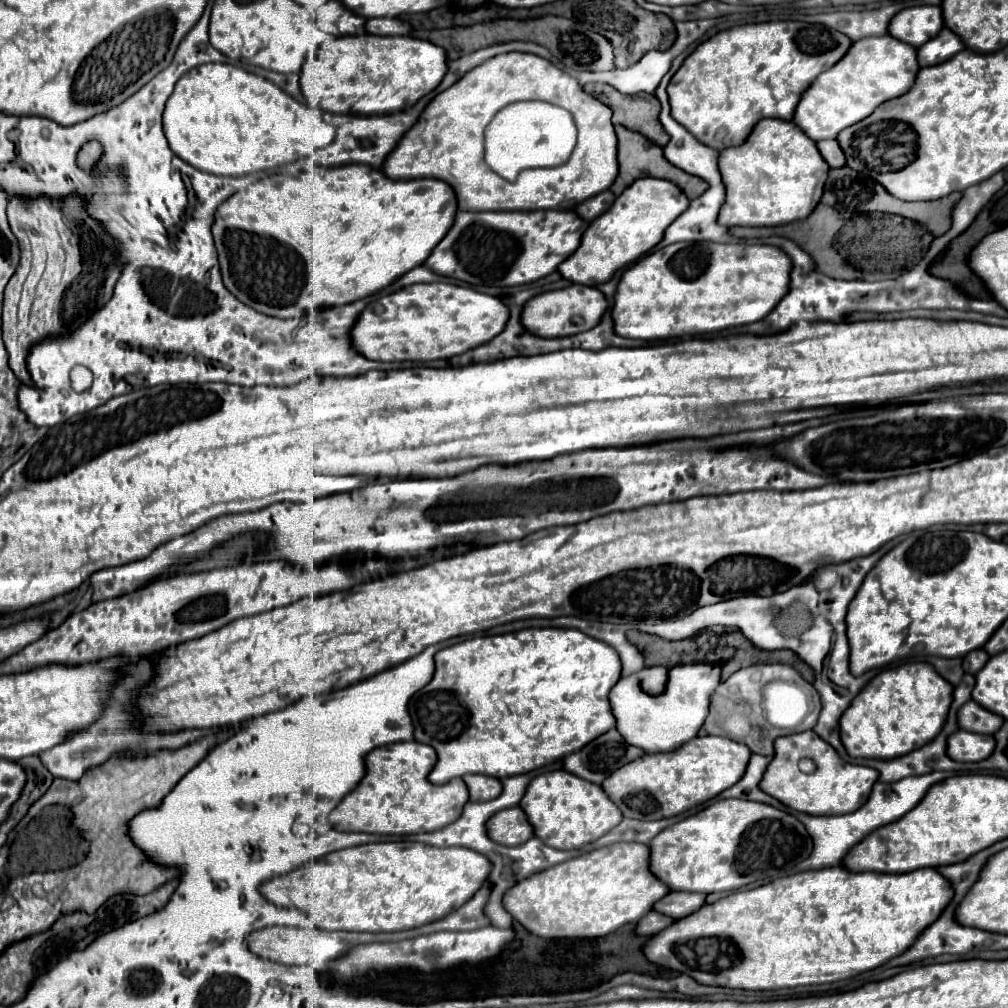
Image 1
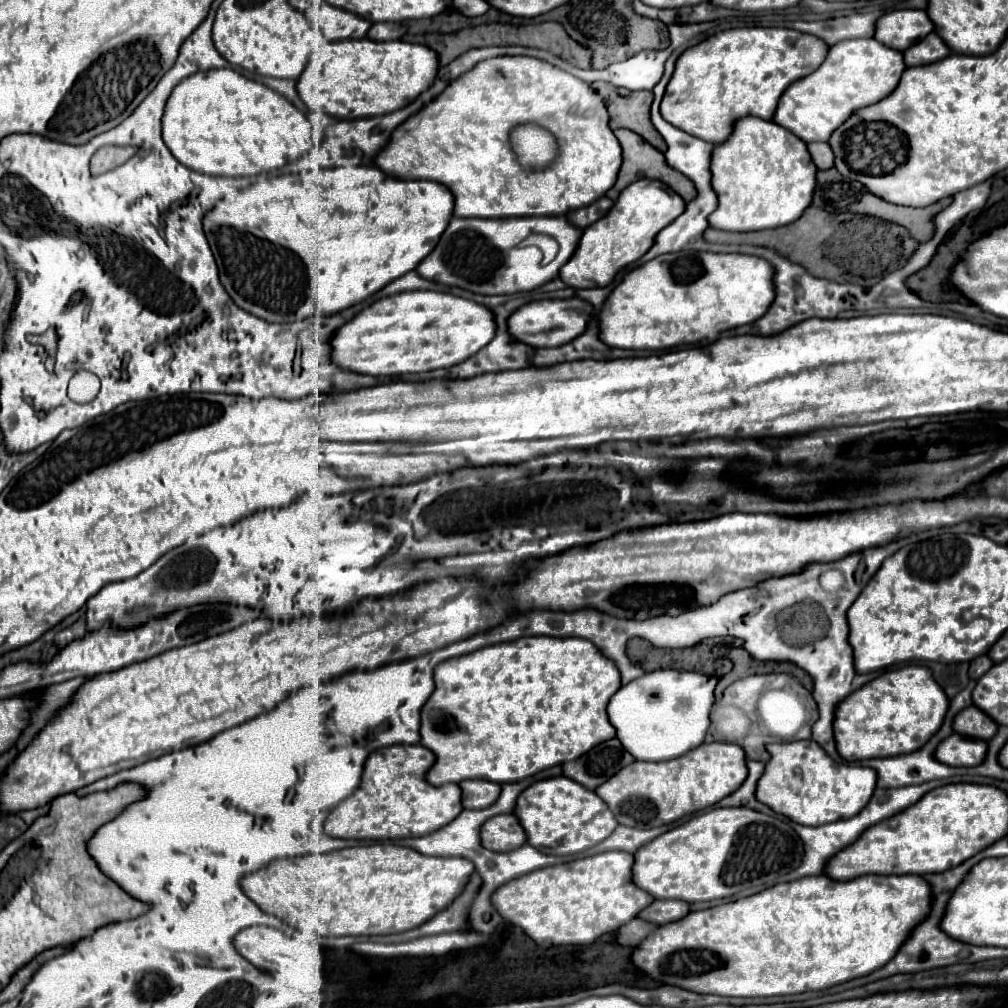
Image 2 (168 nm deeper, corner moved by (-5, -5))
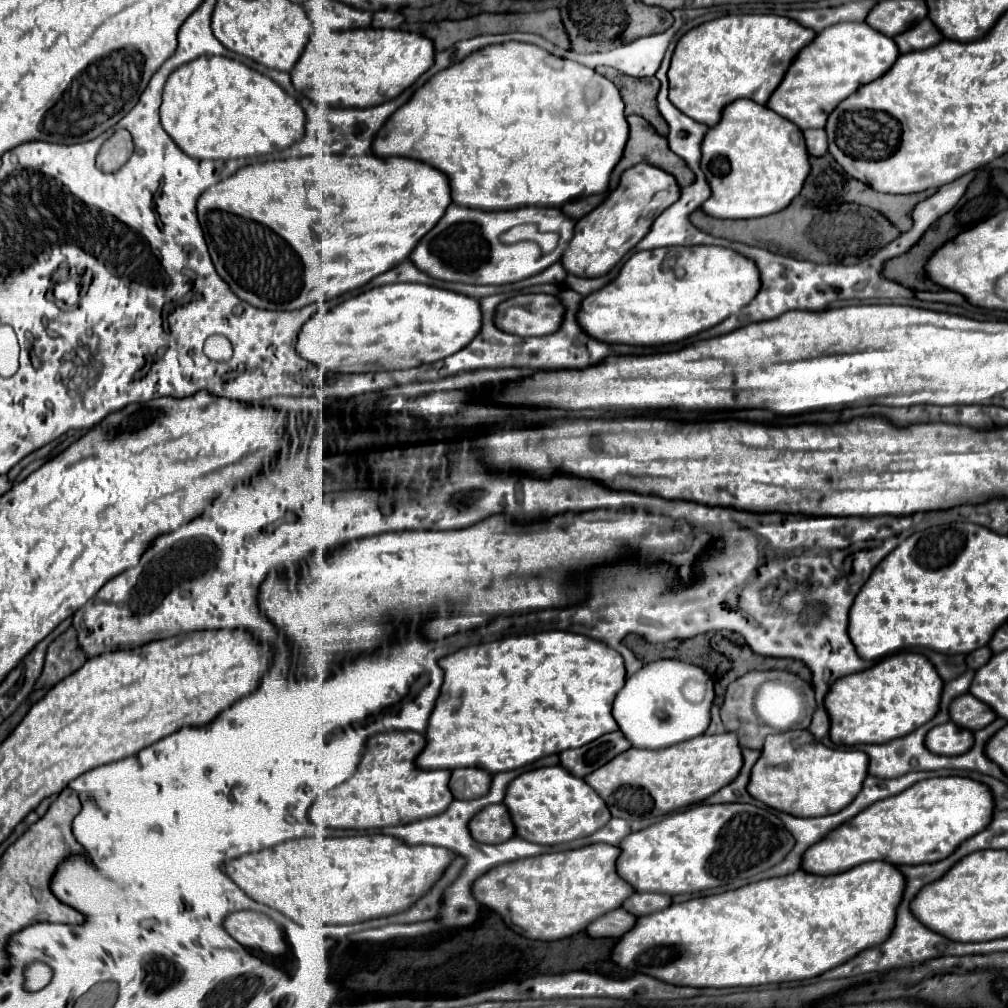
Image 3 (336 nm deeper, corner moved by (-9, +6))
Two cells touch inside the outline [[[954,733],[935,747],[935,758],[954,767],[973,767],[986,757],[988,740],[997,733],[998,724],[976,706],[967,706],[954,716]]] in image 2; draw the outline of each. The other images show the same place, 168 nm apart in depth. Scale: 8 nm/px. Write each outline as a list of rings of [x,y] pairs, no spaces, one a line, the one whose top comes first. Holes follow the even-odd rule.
[[[973,705],[960,710],[953,720],[952,728],[955,734],[982,741],[991,740],[999,726],[990,716]]]
[[[953,733],[942,739],[935,747],[935,758],[948,766],[978,766],[986,757],[988,749],[986,743],[986,741],[964,738],[961,734]]]

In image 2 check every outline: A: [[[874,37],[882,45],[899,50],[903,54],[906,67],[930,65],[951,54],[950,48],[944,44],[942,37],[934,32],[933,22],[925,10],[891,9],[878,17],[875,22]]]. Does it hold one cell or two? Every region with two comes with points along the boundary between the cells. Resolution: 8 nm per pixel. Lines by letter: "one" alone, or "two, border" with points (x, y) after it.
A: two, border (933, 31), (930, 31), (902, 52)

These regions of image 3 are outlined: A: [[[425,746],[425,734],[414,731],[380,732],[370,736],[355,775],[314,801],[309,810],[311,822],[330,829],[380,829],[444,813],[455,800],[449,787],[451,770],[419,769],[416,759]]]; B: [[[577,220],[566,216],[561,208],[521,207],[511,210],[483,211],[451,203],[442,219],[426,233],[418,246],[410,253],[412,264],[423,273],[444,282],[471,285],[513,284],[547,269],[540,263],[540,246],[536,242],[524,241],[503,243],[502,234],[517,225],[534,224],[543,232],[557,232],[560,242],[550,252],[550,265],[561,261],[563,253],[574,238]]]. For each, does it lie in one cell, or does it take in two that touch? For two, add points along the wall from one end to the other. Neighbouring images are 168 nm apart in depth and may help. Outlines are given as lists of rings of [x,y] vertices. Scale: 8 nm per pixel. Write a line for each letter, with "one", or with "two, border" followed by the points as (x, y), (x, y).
A: one
B: one

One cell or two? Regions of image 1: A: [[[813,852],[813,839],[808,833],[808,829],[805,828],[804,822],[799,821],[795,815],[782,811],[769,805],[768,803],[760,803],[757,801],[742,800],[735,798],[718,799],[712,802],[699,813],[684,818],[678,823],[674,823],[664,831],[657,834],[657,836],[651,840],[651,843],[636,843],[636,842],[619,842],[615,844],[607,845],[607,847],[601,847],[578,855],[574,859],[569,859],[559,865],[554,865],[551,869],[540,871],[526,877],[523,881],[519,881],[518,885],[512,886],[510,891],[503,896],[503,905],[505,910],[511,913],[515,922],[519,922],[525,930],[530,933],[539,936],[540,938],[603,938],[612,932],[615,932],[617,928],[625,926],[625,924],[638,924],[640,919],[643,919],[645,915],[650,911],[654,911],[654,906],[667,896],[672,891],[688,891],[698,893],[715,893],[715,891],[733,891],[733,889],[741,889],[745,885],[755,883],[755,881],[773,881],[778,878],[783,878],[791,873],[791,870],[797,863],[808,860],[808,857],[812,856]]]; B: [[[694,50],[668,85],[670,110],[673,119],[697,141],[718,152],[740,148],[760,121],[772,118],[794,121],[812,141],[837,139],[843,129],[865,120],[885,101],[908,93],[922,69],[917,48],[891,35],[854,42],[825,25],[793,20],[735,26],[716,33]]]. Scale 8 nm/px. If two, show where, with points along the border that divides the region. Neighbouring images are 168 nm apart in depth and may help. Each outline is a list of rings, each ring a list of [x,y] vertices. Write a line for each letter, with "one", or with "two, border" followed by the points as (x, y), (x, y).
A: two, border (648, 843), (650, 870), (672, 890)
B: two, border (854, 42), (833, 66), (825, 70), (806, 89), (796, 106), (792, 119)

